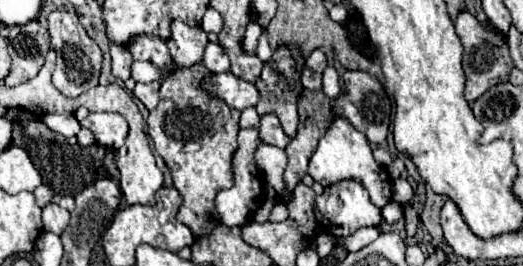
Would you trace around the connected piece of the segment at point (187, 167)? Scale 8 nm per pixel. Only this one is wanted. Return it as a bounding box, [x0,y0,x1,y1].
[148,64,240,236]

